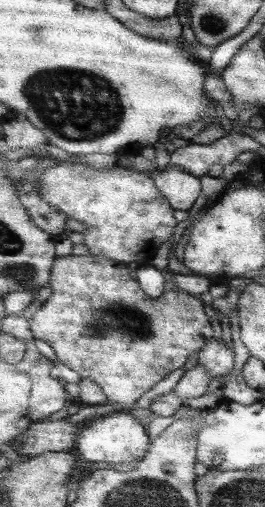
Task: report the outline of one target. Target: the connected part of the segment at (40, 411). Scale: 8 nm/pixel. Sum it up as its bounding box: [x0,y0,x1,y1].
[28,362,72,424]

